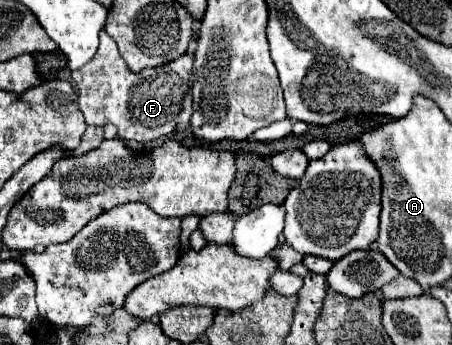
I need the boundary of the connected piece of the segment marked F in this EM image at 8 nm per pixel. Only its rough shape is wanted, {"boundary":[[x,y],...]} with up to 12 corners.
{"boundary":[[102,29],[72,79],[88,125],[146,143],[184,131],[192,63],[132,73]]}

